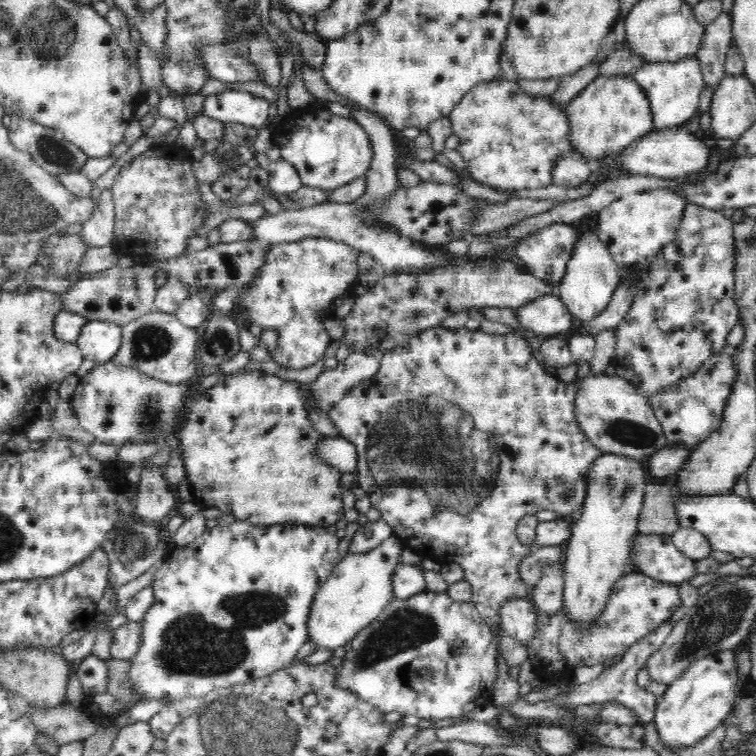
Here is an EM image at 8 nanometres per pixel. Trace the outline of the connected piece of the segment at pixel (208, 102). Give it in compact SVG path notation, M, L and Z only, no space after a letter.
M228 89L220 94L210 94L204 99L202 113L220 121L222 124L236 123L246 125L248 128L260 128L268 125L268 107L270 103L266 99L256 96L244 90Z

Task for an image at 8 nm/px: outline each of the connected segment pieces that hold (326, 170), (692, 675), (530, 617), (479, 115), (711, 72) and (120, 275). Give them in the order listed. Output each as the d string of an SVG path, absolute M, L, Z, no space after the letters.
M325 106L309 121L309 130L303 127L292 132L276 132L272 138L273 146L281 150L281 158L294 166L304 185L333 191L367 174L373 154L372 143L358 121L336 115Z
M723 650L697 658L670 686L657 702L655 726L663 744L672 748L692 746L726 720L739 694L738 650Z
M510 597L499 610L501 624L506 632L526 646L535 637L537 608L530 597Z
M500 76L498 82L478 84L452 107L447 116L452 130L459 138L458 152L465 162L465 169L474 181L499 190L544 188L552 184L552 168L556 160L573 153L568 140L569 126L566 109L556 105L549 96L537 96L522 91L520 83L510 82Z
M722 13L705 26L700 48L695 55L700 62L706 87L715 89L727 76L726 53L732 46L732 19L728 13Z
M140 262L122 268L112 266L94 276L84 276L62 294L63 308L81 314L86 319L106 320L122 328L155 308L156 268L150 262Z

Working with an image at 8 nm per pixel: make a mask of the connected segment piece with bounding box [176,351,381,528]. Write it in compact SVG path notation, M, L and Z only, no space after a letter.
M360 351L350 353L335 367L322 369L311 384L284 380L264 370L238 371L227 375L224 381L205 390L196 390L195 397L188 401L184 422L176 434L180 439L185 480L192 487L192 501L200 508L218 508L223 514L232 514L237 519L256 526L310 525L328 527L344 516L341 473L326 465L317 454L317 447L325 436L314 430L308 416L307 404L314 402L320 412L328 412L350 389L362 381L370 380L379 372L380 359Z

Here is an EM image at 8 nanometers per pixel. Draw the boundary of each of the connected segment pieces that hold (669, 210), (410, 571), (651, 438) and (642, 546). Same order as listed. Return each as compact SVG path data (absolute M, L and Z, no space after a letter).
M667 188L624 195L598 212L597 235L619 266L648 261L656 253L662 253L666 246L681 239L678 230L687 203L682 195Z
M403 564L396 566L392 574L393 596L399 599L410 598L427 590L424 570L420 565Z
M588 375L575 379L578 392L575 396L576 419L580 429L601 453L616 454L645 464L660 450L668 447L660 422L656 419L649 400L636 390L632 383L612 375Z
M638 532L635 538L632 561L642 574L680 586L688 584L688 579L697 573L694 560L682 554L670 536Z

